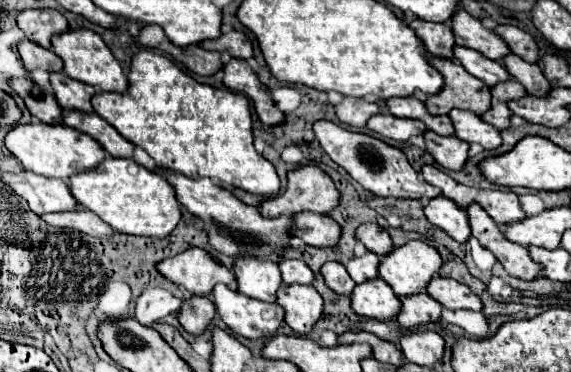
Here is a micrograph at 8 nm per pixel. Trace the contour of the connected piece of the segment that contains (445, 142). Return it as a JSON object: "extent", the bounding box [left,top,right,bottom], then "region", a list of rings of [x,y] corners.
{"extent":[423,131,469,171],"region":[[[425,131],[423,133],[423,139],[425,139],[425,145],[427,145],[429,155],[441,167],[459,171],[463,167],[463,163],[467,161],[469,145],[465,141],[461,141],[461,139],[457,139],[455,135],[441,137],[441,135],[435,135],[433,131]]]}

